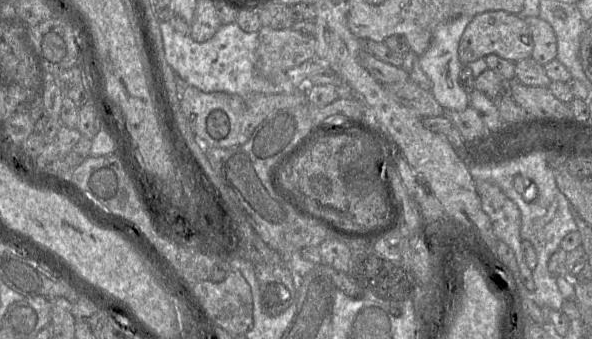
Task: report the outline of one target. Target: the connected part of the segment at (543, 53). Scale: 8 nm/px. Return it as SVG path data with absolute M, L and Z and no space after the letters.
M537 17L525 18L533 39L531 57L544 66L557 57L557 37L552 26Z

